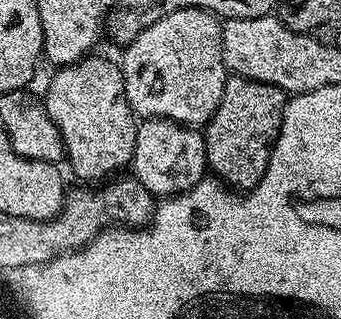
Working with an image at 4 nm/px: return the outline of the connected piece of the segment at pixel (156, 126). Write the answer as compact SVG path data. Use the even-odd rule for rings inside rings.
M148 118L138 123L135 132L135 147L133 156L129 163L133 171L133 177L145 188L150 194L156 196L174 196L183 194L189 188L193 188L208 173L207 149L203 134L194 126L183 126L179 122L174 122L168 118Z

